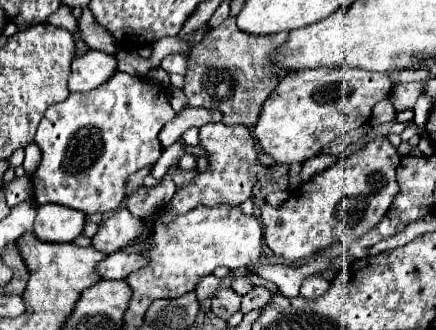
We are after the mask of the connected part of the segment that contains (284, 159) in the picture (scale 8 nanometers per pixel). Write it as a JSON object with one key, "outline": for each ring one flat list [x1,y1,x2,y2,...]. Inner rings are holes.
{"outline":[[320,66,290,72,268,96,268,102,264,102,254,136,262,150,278,164,302,164,320,154,320,150,340,134,352,132,370,120,372,108,384,100,394,86,390,80,392,72,394,70,372,72,348,66]]}

